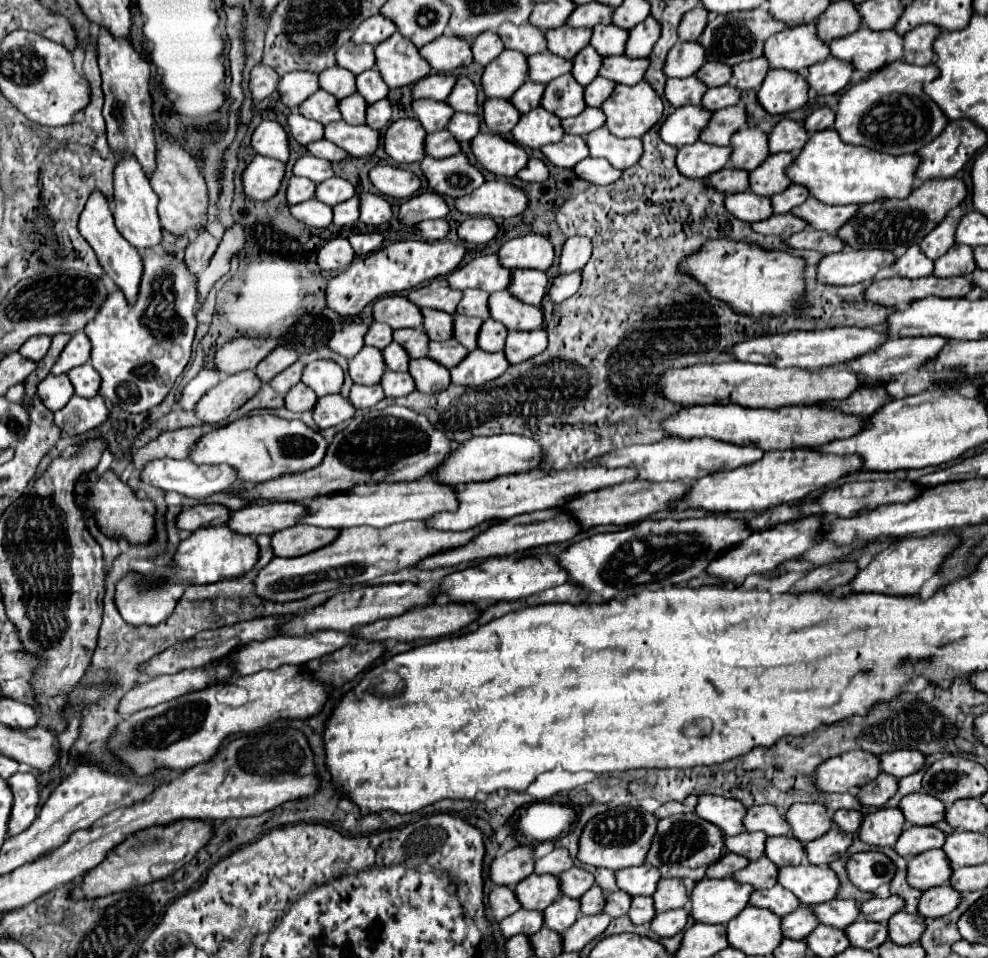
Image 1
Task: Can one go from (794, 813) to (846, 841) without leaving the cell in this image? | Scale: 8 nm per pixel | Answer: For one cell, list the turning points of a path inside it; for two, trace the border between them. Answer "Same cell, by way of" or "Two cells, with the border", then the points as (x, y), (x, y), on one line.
Two cells, with the border (805, 843), (821, 838), (835, 825)

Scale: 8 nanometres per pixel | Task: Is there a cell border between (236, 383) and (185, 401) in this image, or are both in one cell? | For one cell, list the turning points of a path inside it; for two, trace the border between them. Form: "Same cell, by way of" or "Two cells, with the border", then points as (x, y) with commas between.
Two cells, with the border (195, 409), (202, 396), (208, 390), (217, 386), (223, 376)

